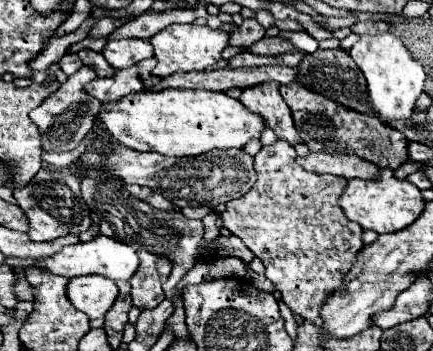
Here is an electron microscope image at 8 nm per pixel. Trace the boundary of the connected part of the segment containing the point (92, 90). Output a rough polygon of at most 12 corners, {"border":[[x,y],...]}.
{"border":[[137,66],[95,78],[87,92],[115,102],[143,90]]}

